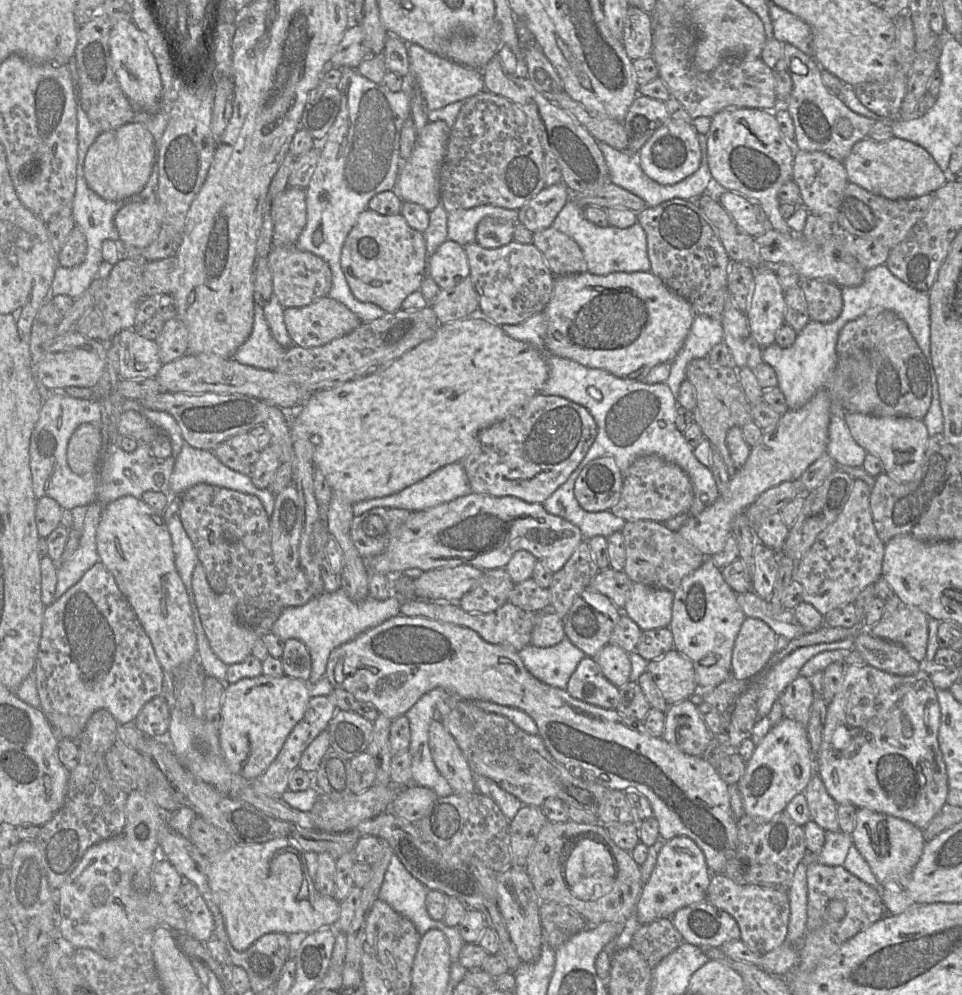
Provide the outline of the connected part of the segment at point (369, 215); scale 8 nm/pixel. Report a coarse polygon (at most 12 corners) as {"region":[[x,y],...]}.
{"region":[[360,213],[341,267],[387,313],[425,278],[424,234],[401,213]]}

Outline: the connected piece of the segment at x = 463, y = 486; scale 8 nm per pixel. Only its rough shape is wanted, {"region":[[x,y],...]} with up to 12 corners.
{"region":[[454,462],[398,493],[353,504],[354,517],[375,507],[422,511],[470,493]]}

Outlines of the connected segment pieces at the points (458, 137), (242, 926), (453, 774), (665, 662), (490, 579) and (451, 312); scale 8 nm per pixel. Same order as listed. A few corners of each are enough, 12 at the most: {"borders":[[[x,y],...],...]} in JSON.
{"borders":[[[463,101],[440,169],[448,213],[519,210],[546,187],[524,111]],[[289,838],[232,845],[209,886],[237,951],[338,931]],[[435,710],[432,759],[454,794],[474,793],[475,774]],[[676,649],[649,661],[669,706],[698,691],[691,660]],[[505,568],[484,571],[459,600],[468,613],[494,612],[514,586]],[[469,276],[440,290],[429,305],[440,324],[479,309]]]}

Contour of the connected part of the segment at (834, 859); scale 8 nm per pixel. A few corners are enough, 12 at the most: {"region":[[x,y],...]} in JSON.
{"region":[[826,831],[818,855],[806,853],[806,866],[818,862],[843,866],[852,844],[851,835]]}

